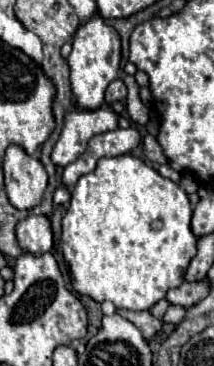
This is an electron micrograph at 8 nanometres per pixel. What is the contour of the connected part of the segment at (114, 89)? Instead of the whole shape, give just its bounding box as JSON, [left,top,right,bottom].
[105,78,127,104]

